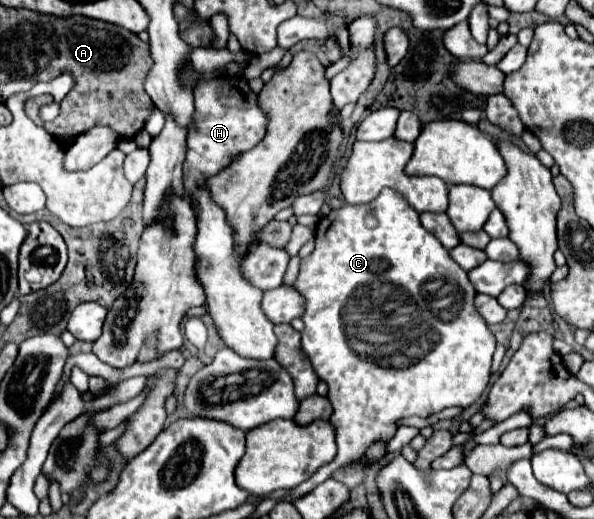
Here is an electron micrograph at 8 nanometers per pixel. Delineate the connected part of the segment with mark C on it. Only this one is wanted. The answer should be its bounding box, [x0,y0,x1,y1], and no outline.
[285,189,495,501]

